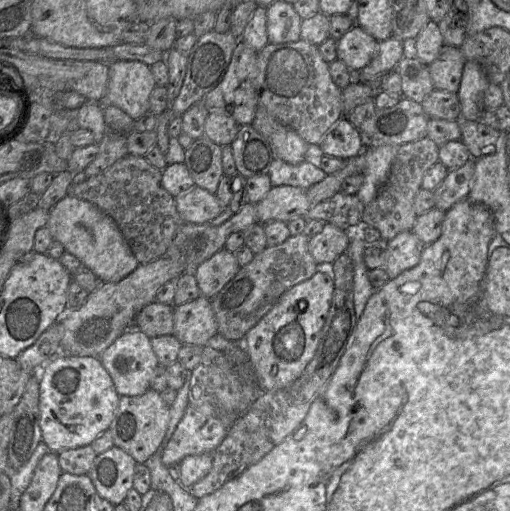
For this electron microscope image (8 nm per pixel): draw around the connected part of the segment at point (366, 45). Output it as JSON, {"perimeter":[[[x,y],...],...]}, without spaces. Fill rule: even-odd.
{"perimeter":[[[356,24],[337,40],[337,59],[358,73],[371,61],[377,46],[378,41]]]}

